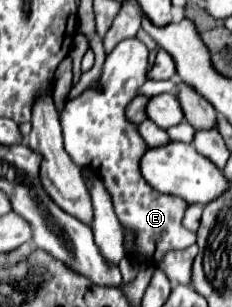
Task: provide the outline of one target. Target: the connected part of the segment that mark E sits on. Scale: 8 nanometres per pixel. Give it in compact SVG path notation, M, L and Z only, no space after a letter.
M137 37L131 39L131 45L119 45L117 51L119 63L103 63L97 87L85 89L77 99L67 101L61 113L65 151L79 167L97 171L101 175L107 191L113 195L115 213L121 225L125 229L137 231L139 253L147 261L159 263L159 259L163 259L167 251L193 245L197 235L189 233L181 225L187 203L179 197L157 193L143 181L139 171L139 159L149 147L139 137L137 125L125 119L125 107L145 83L149 51Z

